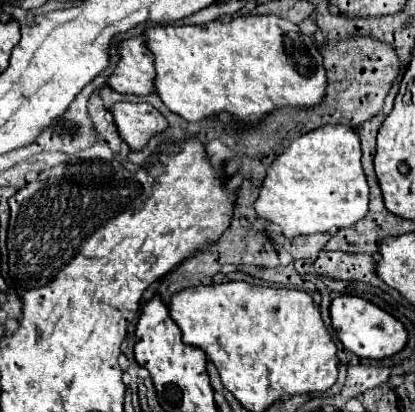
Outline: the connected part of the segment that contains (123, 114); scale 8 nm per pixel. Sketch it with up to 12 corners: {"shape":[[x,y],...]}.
{"shape":[[115,103],[111,113],[123,141],[141,151],[169,127],[149,103]]}

